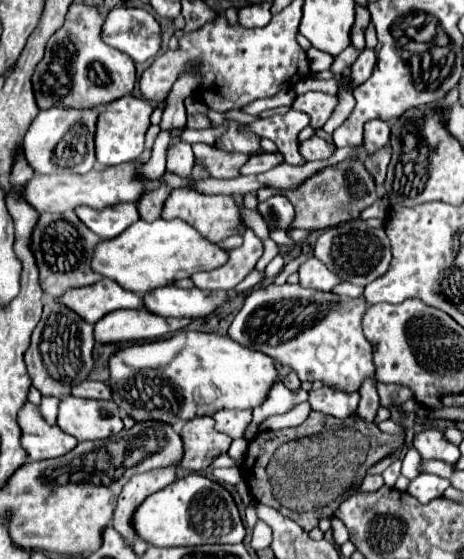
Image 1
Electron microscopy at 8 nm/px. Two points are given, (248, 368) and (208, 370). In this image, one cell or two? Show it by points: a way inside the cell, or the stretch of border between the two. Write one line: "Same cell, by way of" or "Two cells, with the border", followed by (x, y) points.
Same cell, by way of (251, 370)

